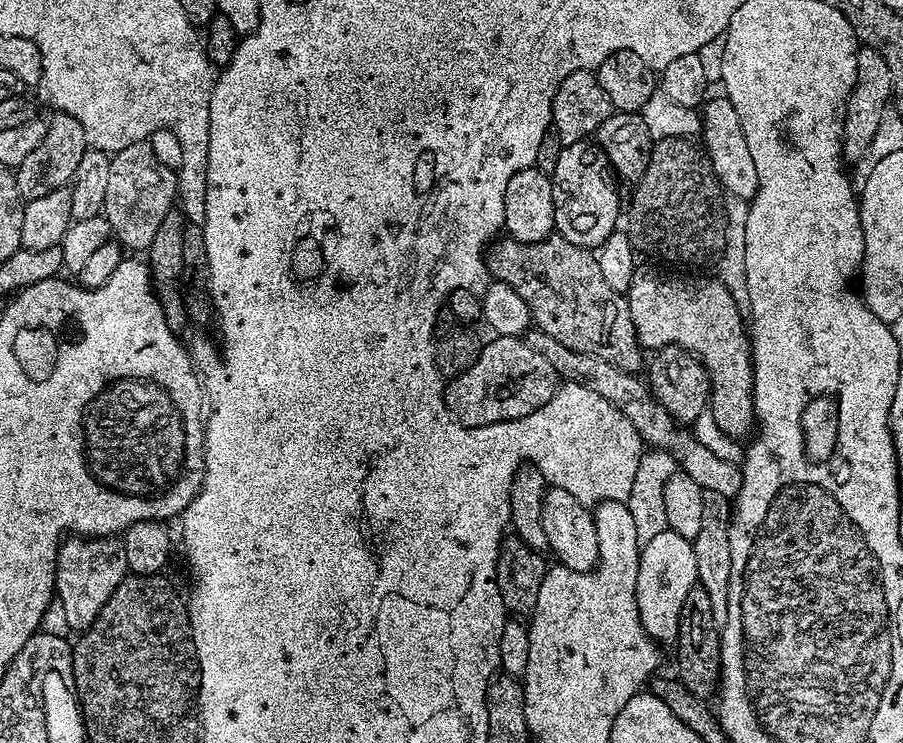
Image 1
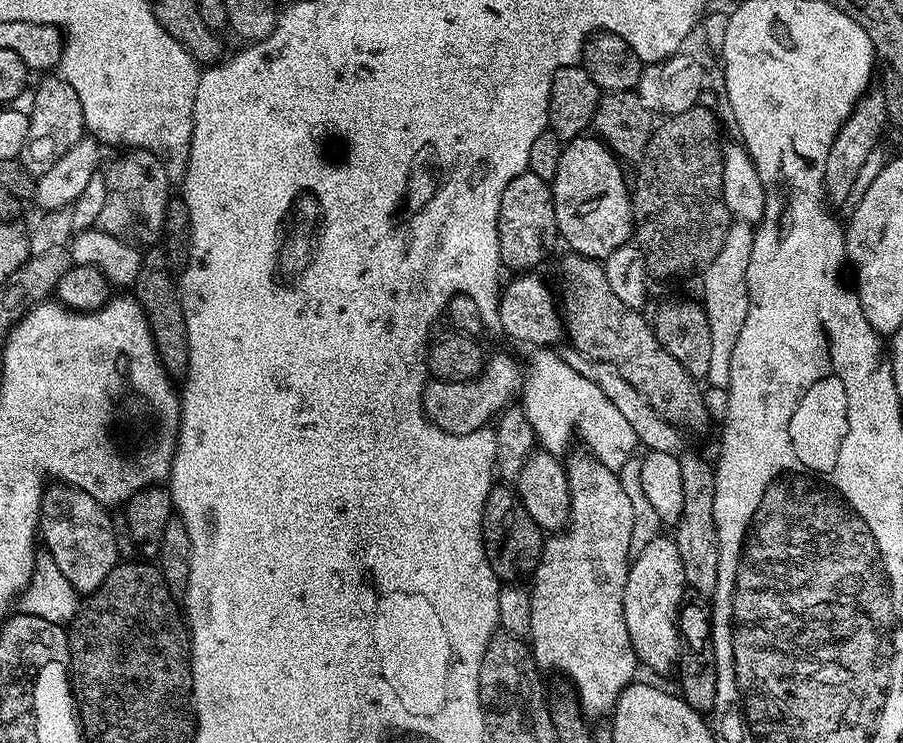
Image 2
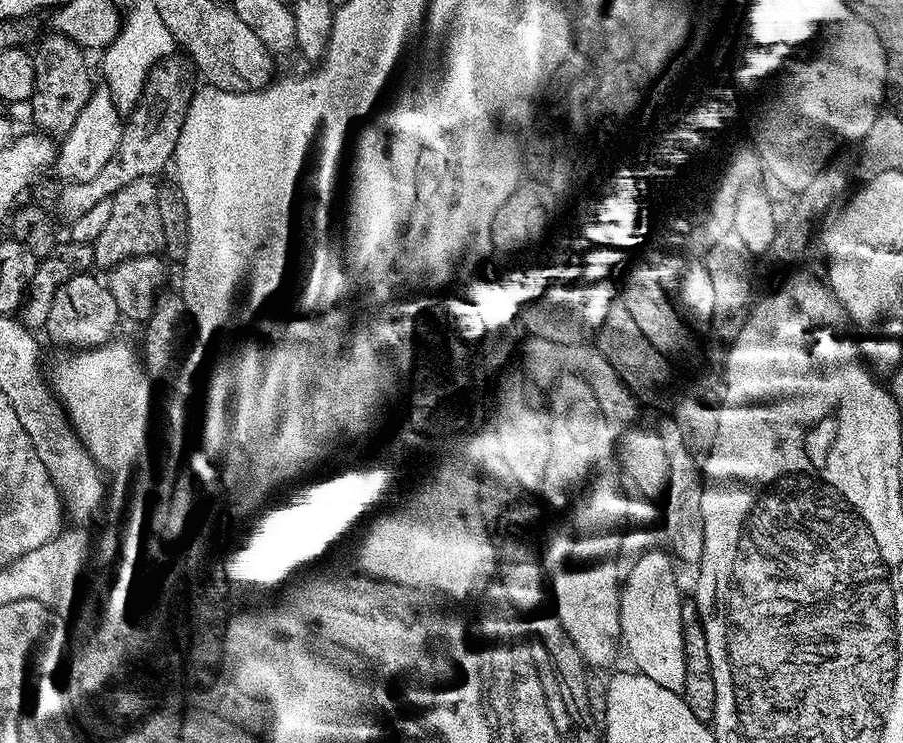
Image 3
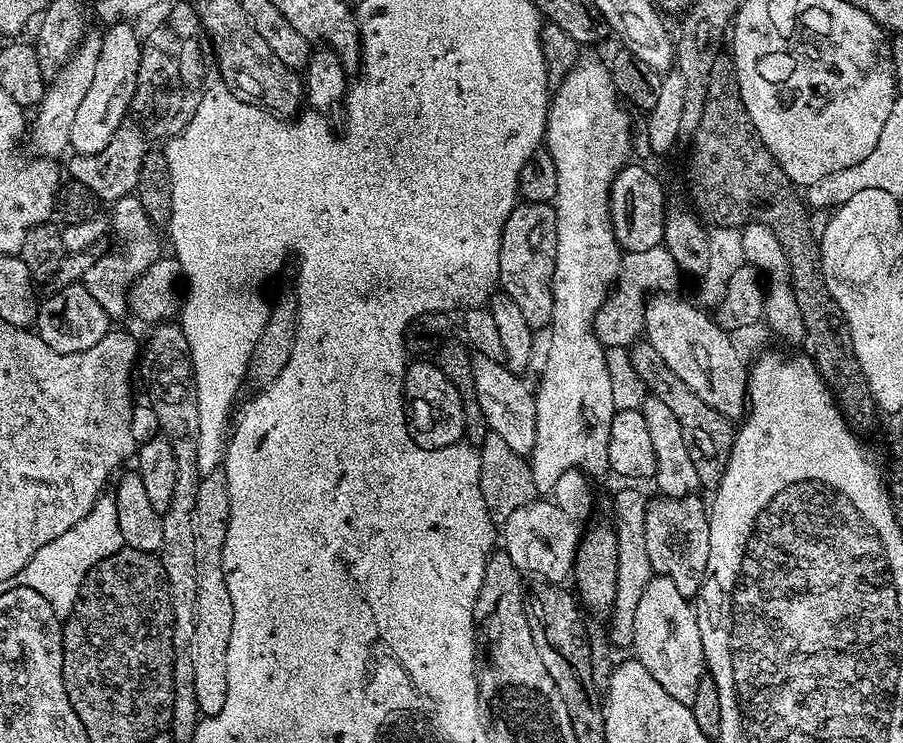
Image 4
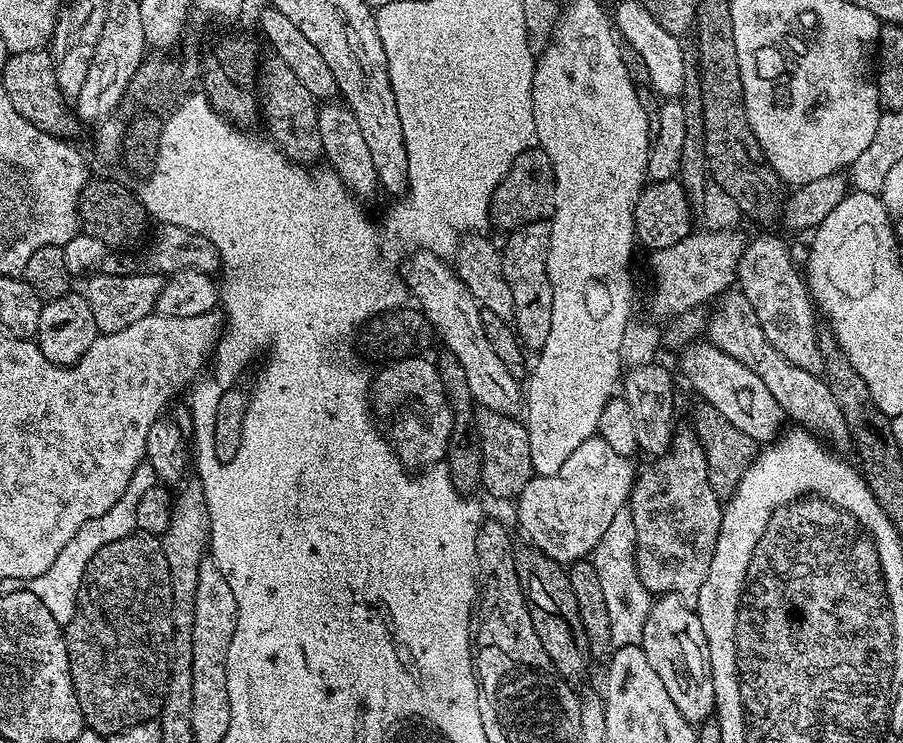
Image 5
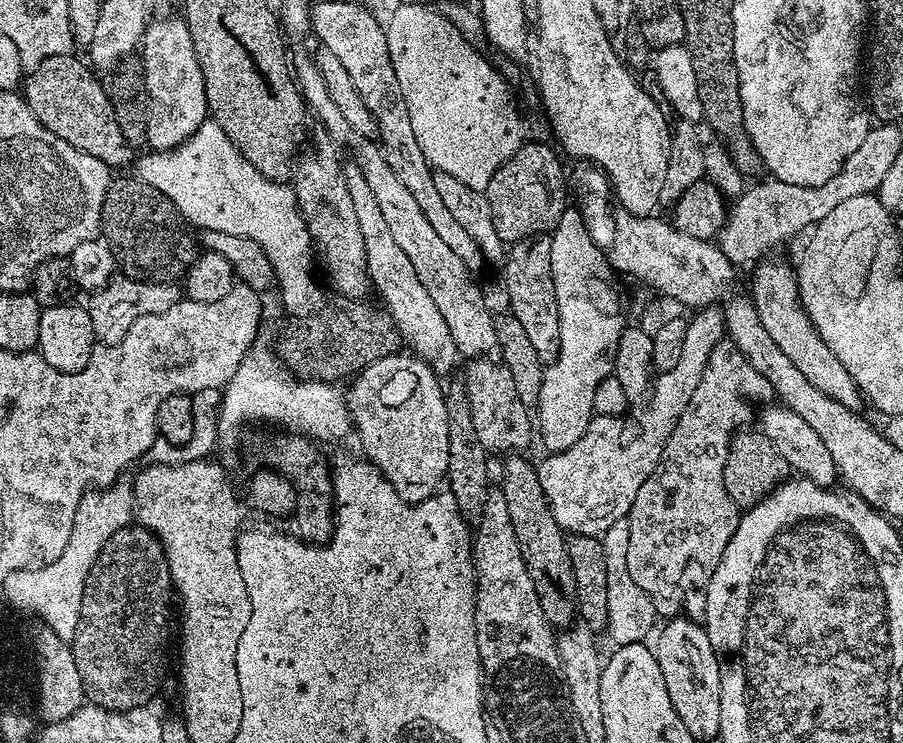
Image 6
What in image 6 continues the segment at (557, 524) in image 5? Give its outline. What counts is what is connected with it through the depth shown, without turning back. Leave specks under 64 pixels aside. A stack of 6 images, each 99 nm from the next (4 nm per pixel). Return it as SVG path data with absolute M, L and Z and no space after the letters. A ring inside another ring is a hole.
M705 306L693 315L696 317L687 321L688 329L678 362L669 372L660 372L653 379L646 399L636 406L641 408L633 407L623 416L593 415L586 434L582 434L574 446L564 452L545 455L545 460L539 461L536 469L538 482L542 484L542 490L548 499L548 509L554 514L554 522L558 522L565 533L600 538L606 530L610 530L610 526L614 526L614 522L627 517L630 506L634 506L634 498L638 498L638 490L642 490L642 482L646 482L646 478L650 478L658 466L666 442L670 434L674 434L674 426L678 426L678 418L682 418L686 406L690 406L690 398L694 398L694 390L698 390L698 382L702 382L702 370L706 370L706 362L710 362L714 346L725 339L725 317L721 313L719 316L714 309L715 307Z

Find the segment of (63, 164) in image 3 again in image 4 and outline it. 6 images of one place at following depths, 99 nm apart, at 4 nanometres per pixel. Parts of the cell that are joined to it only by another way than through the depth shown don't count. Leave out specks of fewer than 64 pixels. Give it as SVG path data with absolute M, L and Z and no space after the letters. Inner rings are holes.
M128 22L113 24L102 35L102 54L98 54L94 79L90 82L90 90L86 90L86 98L82 98L78 105L74 127L70 129L70 148L73 153L82 156L98 154L106 148L106 142L114 138L114 130L118 130L124 121L134 98L142 43L141 33L136 33L132 27Z

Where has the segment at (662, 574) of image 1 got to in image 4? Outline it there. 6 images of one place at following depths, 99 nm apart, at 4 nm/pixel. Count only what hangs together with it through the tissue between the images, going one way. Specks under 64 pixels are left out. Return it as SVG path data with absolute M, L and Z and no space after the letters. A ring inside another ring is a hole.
M653 575L643 591L634 613L631 651L670 698L678 698L678 702L691 706L698 695L698 682L706 674L702 634L698 634L695 607L670 578Z

